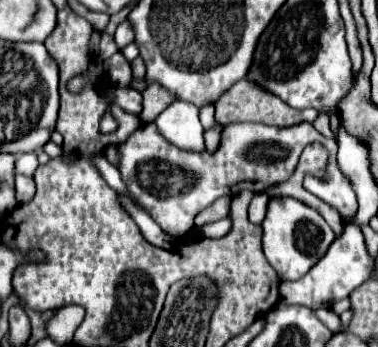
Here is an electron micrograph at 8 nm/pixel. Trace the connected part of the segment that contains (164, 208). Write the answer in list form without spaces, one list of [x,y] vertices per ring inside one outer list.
[[[307,121],[295,127],[267,127],[263,123],[229,123],[221,133],[221,145],[215,155],[209,155],[207,151],[187,153],[173,147],[173,171],[171,171],[171,143],[167,143],[159,135],[155,125],[151,127],[151,123],[147,123],[137,131],[133,131],[127,137],[127,141],[117,145],[117,155],[119,155],[117,169],[121,173],[121,179],[129,187],[133,199],[155,219],[155,223],[163,231],[167,231],[167,235],[175,239],[191,231],[195,215],[203,207],[213,203],[217,197],[237,195],[243,189],[261,193],[269,185],[287,181],[293,169],[297,167],[303,147],[315,141],[319,141],[329,151],[329,159],[327,159],[329,175],[325,179],[305,175],[307,191],[311,191],[313,195],[335,207],[343,217],[355,215],[357,211],[355,193],[335,163],[337,141],[323,137]]]

